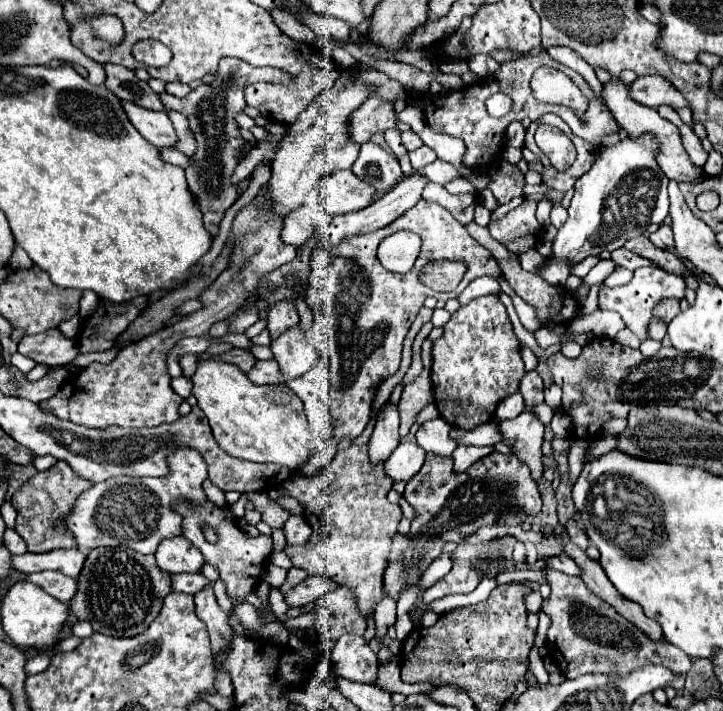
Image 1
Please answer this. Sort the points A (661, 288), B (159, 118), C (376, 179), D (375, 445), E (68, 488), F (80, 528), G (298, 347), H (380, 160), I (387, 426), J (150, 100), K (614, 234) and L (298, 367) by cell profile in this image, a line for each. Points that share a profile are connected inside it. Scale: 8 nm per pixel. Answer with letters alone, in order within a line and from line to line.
A
B
C H
D I
E
F
G L
J
K

